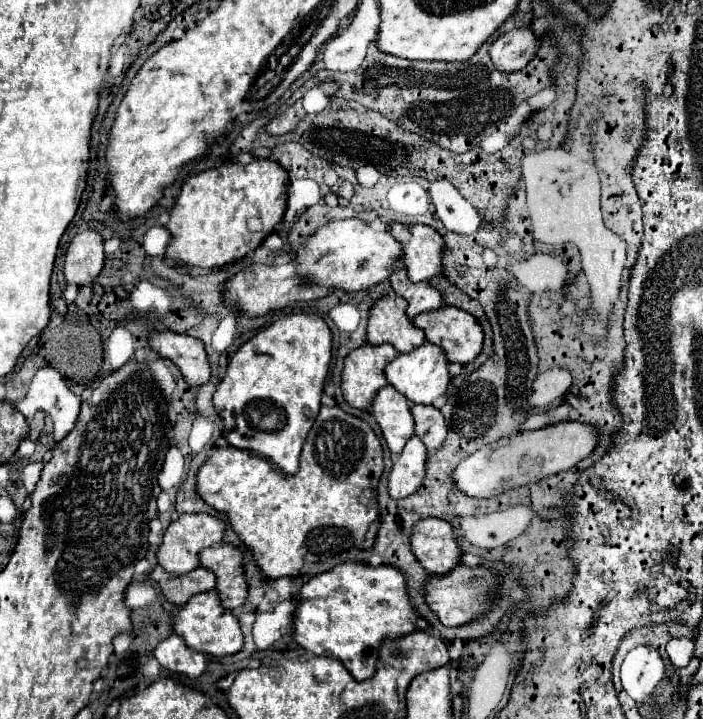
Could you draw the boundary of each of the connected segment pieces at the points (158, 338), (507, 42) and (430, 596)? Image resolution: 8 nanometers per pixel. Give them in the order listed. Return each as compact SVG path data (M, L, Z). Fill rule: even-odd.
M153 331L147 341L159 357L173 361L181 369L189 385L203 385L205 379L211 377L211 367L201 341L173 331Z
M529 27L513 29L501 35L497 41L493 41L493 45L489 47L489 57L495 69L503 73L513 73L513 71L521 71L531 61L537 47L539 41L535 39Z
M457 565L449 573L433 575L425 583L425 601L445 627L459 627L463 623L469 623L471 619L475 619L475 615L479 615L479 611L487 611L489 593L497 593L497 581L495 581L495 575L483 567L467 569L467 567Z

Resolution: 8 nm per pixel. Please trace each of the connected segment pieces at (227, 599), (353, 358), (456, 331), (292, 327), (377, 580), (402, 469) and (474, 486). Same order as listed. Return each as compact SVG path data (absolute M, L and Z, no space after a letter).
M223 543L207 547L199 553L199 567L215 573L215 591L225 609L233 611L247 601L247 581L239 549Z
M361 345L345 357L341 371L341 391L345 401L355 409L371 405L375 393L387 385L383 367L397 357L391 345Z
M439 307L439 309L433 309L433 311L423 311L419 315L415 315L411 319L411 323L415 327L419 327L423 333L425 333L425 339L427 343L433 343L433 345L439 345L447 357L447 361L451 363L459 363L459 365L465 365L469 361L473 361L481 347L483 347L483 329L481 325L477 323L477 319L457 307Z
M285 315L249 339L227 365L223 381L213 395L213 407L223 419L223 437L237 449L255 451L273 461L287 475L299 471L299 453L321 407L323 383L331 361L331 331L317 315Z
M343 563L311 577L301 587L293 613L293 641L315 655L339 659L357 681L363 681L375 673L381 641L415 631L417 617L407 603L403 575L395 567Z
M411 437L403 449L403 453L395 459L393 469L387 477L387 489L393 499L403 499L415 493L425 475L427 451L419 437Z
M555 423L535 431L519 431L517 435L503 437L465 457L453 471L453 483L467 497L487 499L499 495L501 491L539 481L551 473L571 469L593 449L595 429L587 427L585 423Z

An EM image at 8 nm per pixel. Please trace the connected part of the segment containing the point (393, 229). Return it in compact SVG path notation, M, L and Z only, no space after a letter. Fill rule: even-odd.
M391 223L387 231L401 243L407 277L411 281L429 281L443 273L443 239L429 225L401 225Z

